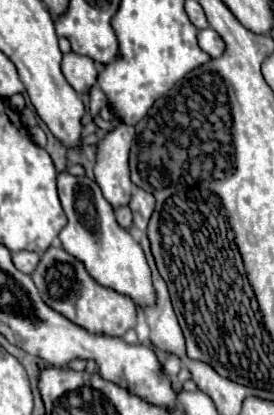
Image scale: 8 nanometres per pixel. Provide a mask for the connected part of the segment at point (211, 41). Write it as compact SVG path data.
M202 29L200 33L198 33L198 43L200 43L200 47L210 55L210 57L220 57L222 53L224 53L224 49L226 49L226 45L224 45L224 39L214 31L214 29Z

